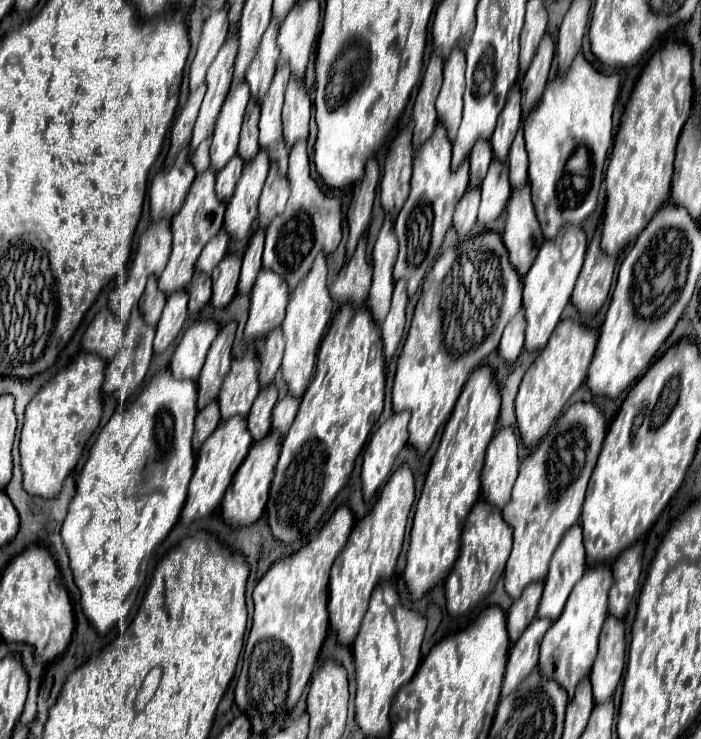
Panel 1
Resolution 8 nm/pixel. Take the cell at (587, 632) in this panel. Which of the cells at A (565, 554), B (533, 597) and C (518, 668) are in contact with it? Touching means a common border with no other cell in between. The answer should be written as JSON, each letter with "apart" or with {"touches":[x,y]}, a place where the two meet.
{"A":{"touches":[569,595]},"B":"apart","C":{"touches":[541,643]}}

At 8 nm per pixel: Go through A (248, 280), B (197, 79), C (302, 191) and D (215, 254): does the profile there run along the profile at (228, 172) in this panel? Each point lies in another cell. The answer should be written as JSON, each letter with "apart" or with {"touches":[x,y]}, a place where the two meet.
{"A":"apart","B":"apart","C":"apart","D":"apart"}

